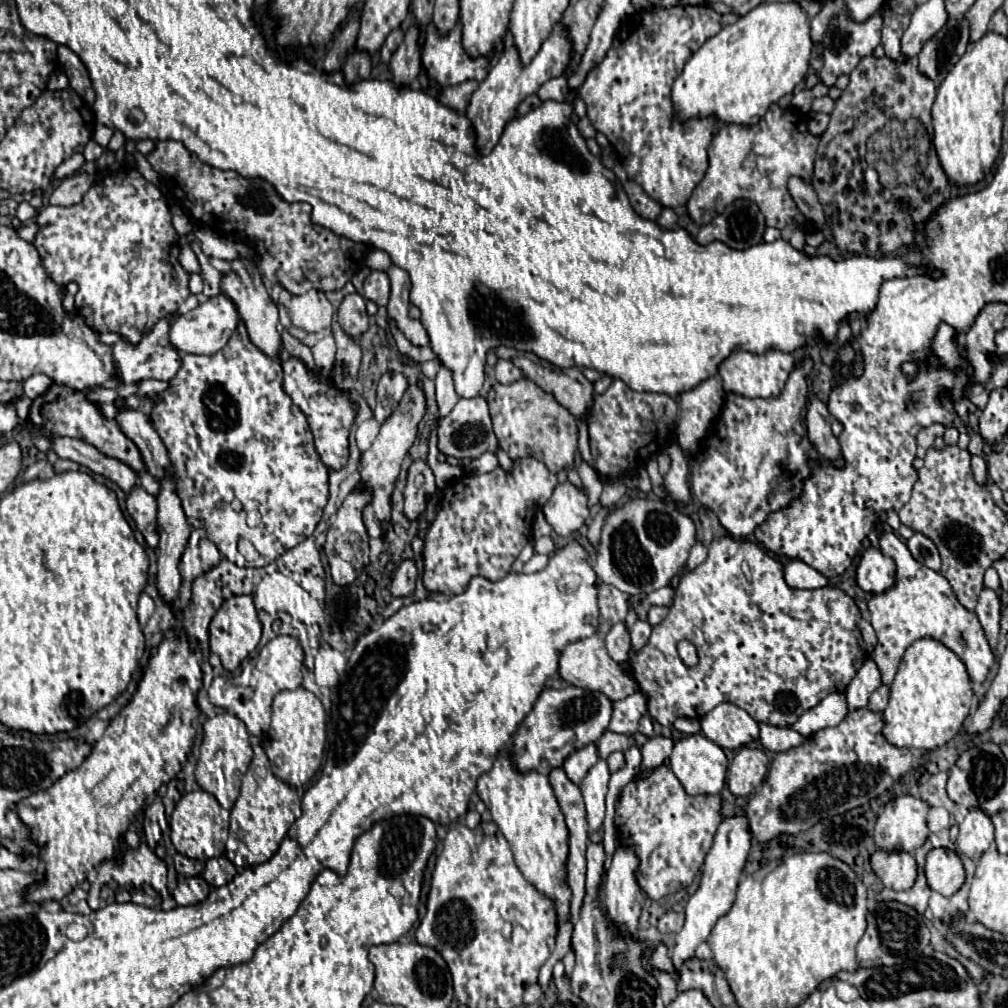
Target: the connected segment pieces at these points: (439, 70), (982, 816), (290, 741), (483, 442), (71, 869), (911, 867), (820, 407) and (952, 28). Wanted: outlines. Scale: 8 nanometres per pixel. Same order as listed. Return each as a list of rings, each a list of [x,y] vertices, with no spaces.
[[[458,21],[456,27],[454,27],[450,33],[446,33],[446,35],[442,35],[442,33],[436,29],[434,23],[430,23],[430,25],[424,29],[424,33],[426,33],[426,39],[424,39],[424,47],[422,47],[422,67],[424,67],[424,71],[426,71],[432,79],[436,79],[442,87],[446,87],[446,85],[458,85],[458,83],[470,81],[470,79],[474,79],[474,81],[478,81],[478,83],[486,79],[486,75],[488,75],[488,71],[490,71],[490,59],[492,59],[492,55],[472,57],[472,55],[468,55],[468,53],[464,51],[464,47],[462,47],[462,23],[460,23],[460,21]]]
[[[980,809],[970,811],[960,823],[960,833],[956,839],[958,849],[974,863],[978,863],[982,853],[990,849],[992,841],[994,841],[994,827],[990,817]]]
[[[304,687],[280,691],[272,703],[272,725],[266,743],[266,755],[270,759],[272,773],[292,787],[302,787],[321,768],[325,745],[326,713],[320,699]]]
[[[474,397],[474,399],[460,399],[456,407],[440,419],[438,423],[438,449],[446,457],[456,457],[456,459],[476,459],[486,451],[496,451],[498,449],[498,439],[492,431],[492,421],[488,415],[488,405],[484,397]]]
[[[182,635],[178,639],[164,639],[158,645],[156,655],[150,659],[132,701],[108,725],[102,739],[92,743],[88,759],[76,771],[68,771],[60,781],[48,787],[48,791],[38,791],[16,805],[22,823],[32,831],[32,839],[42,845],[40,859],[46,863],[46,881],[34,885],[28,891],[28,899],[36,903],[62,899],[86,879],[86,871],[96,869],[104,859],[112,859],[112,855],[116,855],[120,835],[136,819],[136,813],[144,809],[146,801],[152,801],[158,793],[158,787],[168,783],[186,763],[196,733],[192,721],[198,717],[196,693],[202,687],[200,663],[202,655],[188,637]]]
[[[876,851],[872,857],[872,869],[882,879],[884,887],[894,891],[906,891],[916,883],[918,865],[910,853],[904,851]]]
[[[812,395],[806,405],[806,427],[816,451],[826,459],[832,459],[834,465],[840,465],[840,445],[830,431],[830,413],[826,403],[816,395]]]
[[[966,17],[948,19],[948,23],[922,47],[918,67],[936,85],[944,81],[954,63],[964,55],[970,41],[970,23]]]

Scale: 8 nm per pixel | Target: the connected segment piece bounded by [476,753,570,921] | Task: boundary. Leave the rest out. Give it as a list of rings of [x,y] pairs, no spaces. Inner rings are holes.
[[[504,753],[494,761],[494,767],[488,773],[482,773],[478,777],[476,791],[484,805],[490,809],[498,829],[510,843],[522,875],[538,891],[556,901],[556,913],[560,921],[568,919],[570,889],[564,879],[564,865],[568,859],[568,829],[548,777],[538,771],[518,771],[510,753]]]

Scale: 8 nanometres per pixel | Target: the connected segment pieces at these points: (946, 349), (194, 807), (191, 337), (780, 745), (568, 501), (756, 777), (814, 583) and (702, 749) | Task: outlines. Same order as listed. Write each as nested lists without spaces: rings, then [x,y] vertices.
[[[942,323],[940,329],[938,329],[938,333],[936,333],[936,337],[932,339],[932,351],[942,361],[944,367],[956,369],[960,373],[962,371],[960,365],[966,363],[966,357],[960,353],[958,345],[954,343],[954,335],[956,335],[954,329],[948,327],[946,323]]]
[[[198,789],[192,793],[186,793],[169,821],[171,833],[170,839],[178,853],[198,859],[198,861],[208,861],[212,857],[220,857],[224,854],[225,842],[228,839],[230,811],[221,807],[214,795]]]
[[[222,293],[222,295],[210,297],[206,303],[198,305],[196,309],[180,315],[180,319],[176,319],[176,323],[172,323],[172,335],[170,335],[170,339],[172,339],[172,345],[178,351],[214,355],[234,335],[238,321],[240,321],[240,315],[238,315],[238,309],[236,309],[234,301],[228,295]]]
[[[764,725],[762,727],[762,745],[770,751],[788,751],[796,745],[800,745],[804,741],[804,737],[794,731],[794,729],[780,729],[780,727],[772,727],[772,725]]]
[[[570,481],[558,483],[542,511],[560,537],[570,537],[590,517],[588,493],[584,487],[572,485]]]
[[[740,747],[728,768],[728,787],[732,795],[750,795],[762,785],[766,775],[766,753],[758,747]]]
[[[788,561],[784,565],[784,579],[792,589],[818,589],[830,585],[824,575],[802,561]]]
[[[690,735],[686,739],[676,741],[674,751],[670,755],[670,767],[674,775],[680,779],[688,795],[716,795],[724,787],[726,777],[726,755],[722,753],[722,747],[718,747],[714,741],[706,739],[704,735]]]

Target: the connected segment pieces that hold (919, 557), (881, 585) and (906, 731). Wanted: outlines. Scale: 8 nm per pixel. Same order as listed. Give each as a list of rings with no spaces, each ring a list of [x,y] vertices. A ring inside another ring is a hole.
[[[914,533],[912,539],[908,539],[906,547],[910,549],[910,553],[916,561],[920,561],[922,565],[926,565],[934,571],[940,571],[940,565],[942,565],[940,563],[940,553],[938,553],[938,549],[936,549],[936,545],[930,537],[926,537],[922,533]]]
[[[870,547],[860,559],[856,579],[864,591],[868,591],[872,595],[880,595],[894,587],[896,563],[890,557],[882,555],[878,549]]]
[[[918,639],[912,643],[890,685],[890,701],[884,709],[884,737],[906,749],[932,751],[942,747],[962,729],[974,699],[972,681],[960,657],[936,639]]]

